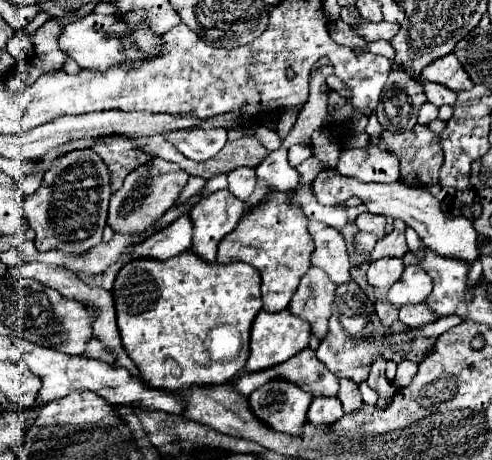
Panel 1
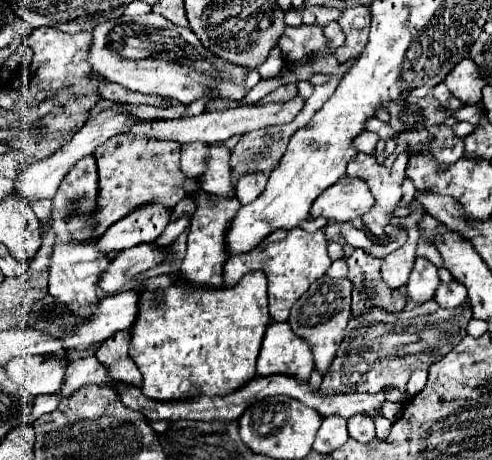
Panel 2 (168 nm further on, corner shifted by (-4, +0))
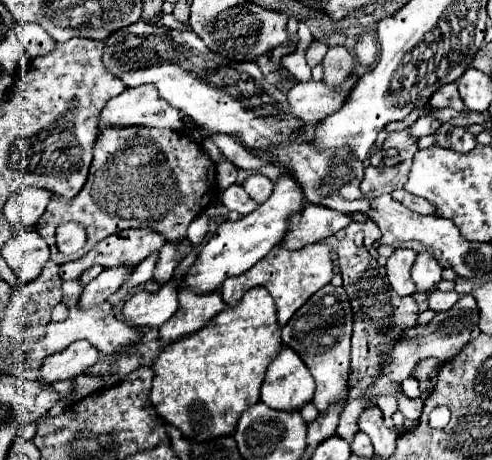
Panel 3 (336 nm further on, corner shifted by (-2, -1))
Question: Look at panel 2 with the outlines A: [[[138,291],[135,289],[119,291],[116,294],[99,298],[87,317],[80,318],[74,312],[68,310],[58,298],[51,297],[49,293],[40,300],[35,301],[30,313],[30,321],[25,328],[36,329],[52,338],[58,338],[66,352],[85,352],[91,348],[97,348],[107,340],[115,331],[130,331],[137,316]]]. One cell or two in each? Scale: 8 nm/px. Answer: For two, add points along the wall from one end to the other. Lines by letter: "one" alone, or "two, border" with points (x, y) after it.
A: one

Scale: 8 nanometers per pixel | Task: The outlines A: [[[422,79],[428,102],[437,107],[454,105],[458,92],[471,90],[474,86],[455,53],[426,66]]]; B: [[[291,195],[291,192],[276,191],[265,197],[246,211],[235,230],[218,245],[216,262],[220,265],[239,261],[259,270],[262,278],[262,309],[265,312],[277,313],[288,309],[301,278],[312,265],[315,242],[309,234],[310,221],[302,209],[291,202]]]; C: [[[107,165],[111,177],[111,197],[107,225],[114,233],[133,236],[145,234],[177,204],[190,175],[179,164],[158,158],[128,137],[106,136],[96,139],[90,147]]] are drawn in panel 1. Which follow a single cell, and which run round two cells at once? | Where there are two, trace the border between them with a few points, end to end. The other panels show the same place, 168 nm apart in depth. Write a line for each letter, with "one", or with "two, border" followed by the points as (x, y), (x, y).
A: two, border (423, 81), (435, 81), (456, 93)
B: one
C: two, border (156, 157), (131, 171), (125, 177), (122, 186), (112, 193)

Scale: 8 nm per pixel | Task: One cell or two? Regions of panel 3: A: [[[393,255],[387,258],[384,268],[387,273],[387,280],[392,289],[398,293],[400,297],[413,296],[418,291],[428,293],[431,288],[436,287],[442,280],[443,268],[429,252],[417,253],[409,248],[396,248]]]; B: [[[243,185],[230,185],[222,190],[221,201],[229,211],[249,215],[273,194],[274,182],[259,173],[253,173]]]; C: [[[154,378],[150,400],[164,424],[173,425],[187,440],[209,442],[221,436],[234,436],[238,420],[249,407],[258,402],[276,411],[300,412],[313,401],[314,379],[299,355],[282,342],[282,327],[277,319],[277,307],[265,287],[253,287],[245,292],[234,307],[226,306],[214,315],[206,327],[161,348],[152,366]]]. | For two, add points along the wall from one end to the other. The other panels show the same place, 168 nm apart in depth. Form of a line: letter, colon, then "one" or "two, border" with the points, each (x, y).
A: two, border (417, 253), (410, 268), (410, 276), (417, 290)
B: two, border (242, 185), (246, 194), (258, 205)
C: two, border (284, 346), (269, 363), (265, 371), (259, 390), (260, 401)

